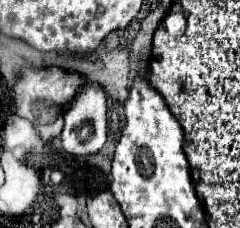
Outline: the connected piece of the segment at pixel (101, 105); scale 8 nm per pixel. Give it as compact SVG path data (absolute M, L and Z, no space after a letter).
M85 85L79 95L73 99L71 109L63 115L65 127L61 133L63 149L71 155L93 155L97 153L107 139L107 99L103 89L93 89L91 85Z

